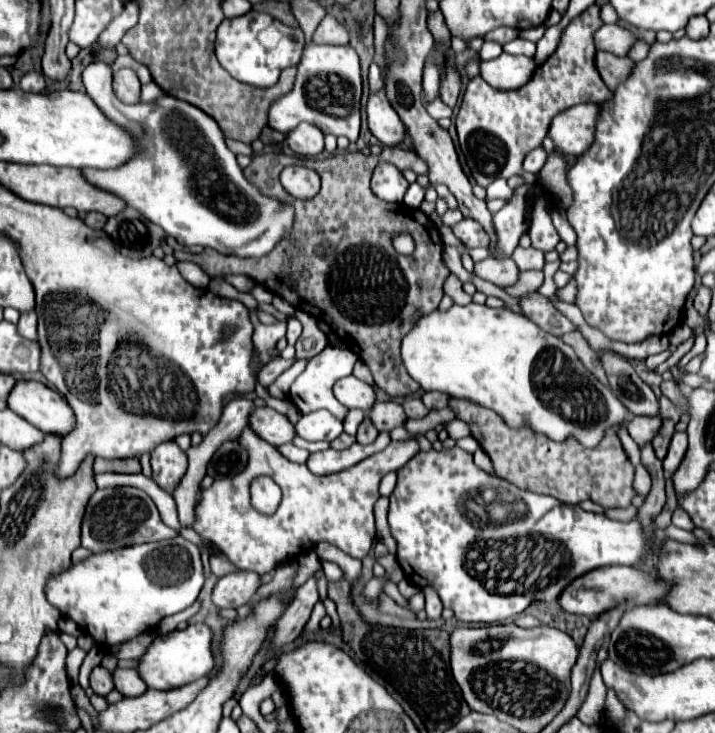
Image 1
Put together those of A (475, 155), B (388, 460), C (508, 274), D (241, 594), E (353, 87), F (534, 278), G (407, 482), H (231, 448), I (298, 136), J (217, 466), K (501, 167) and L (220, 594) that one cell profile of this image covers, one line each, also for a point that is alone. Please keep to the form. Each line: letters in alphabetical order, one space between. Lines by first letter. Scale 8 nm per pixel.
A K
B
C
D L
E
F
G
H J
I

